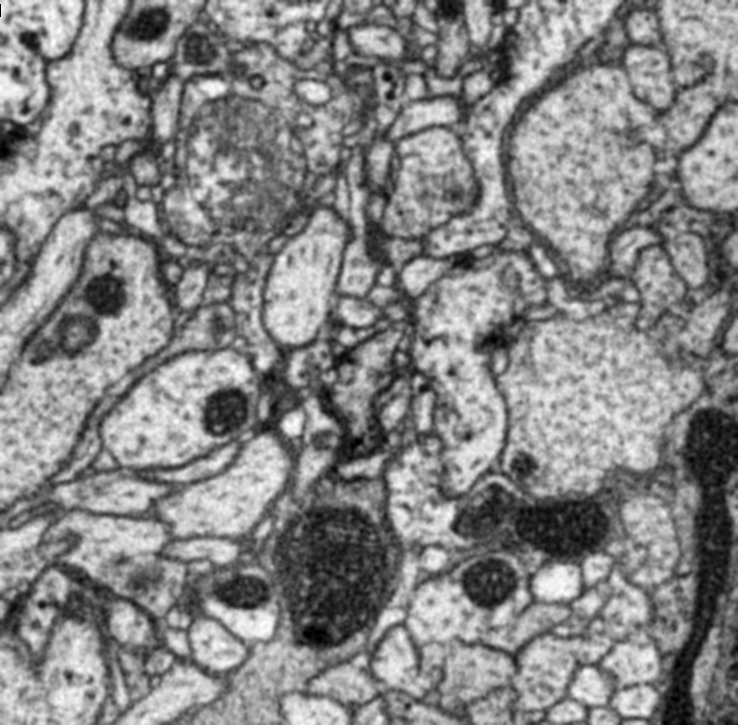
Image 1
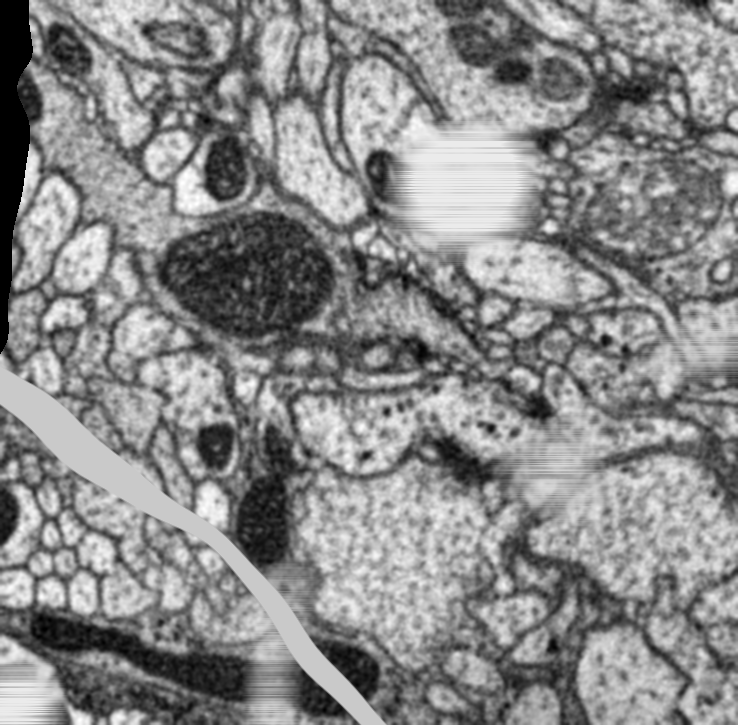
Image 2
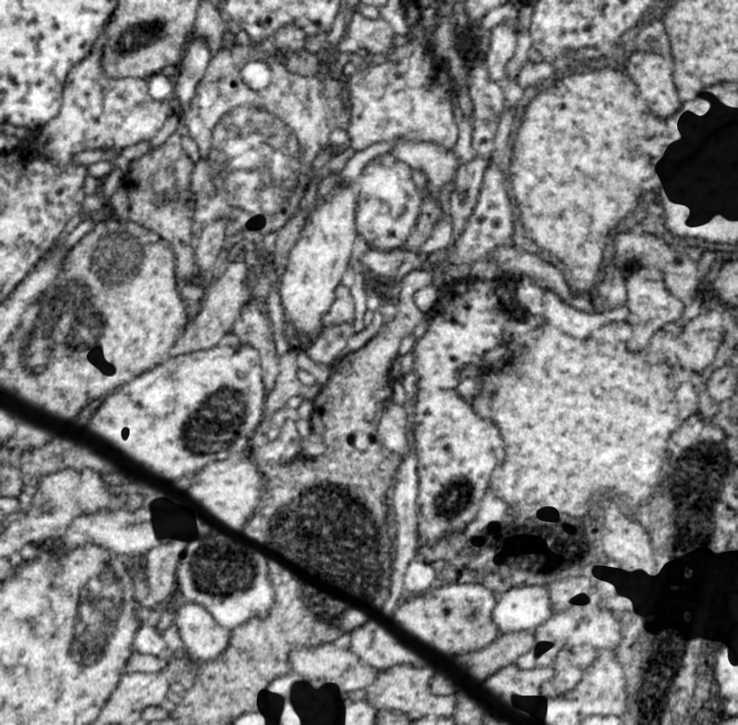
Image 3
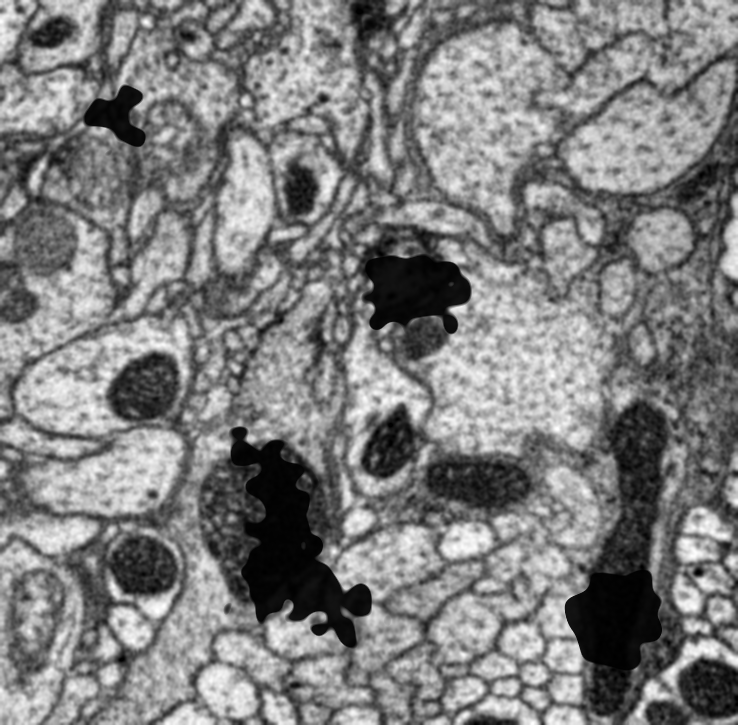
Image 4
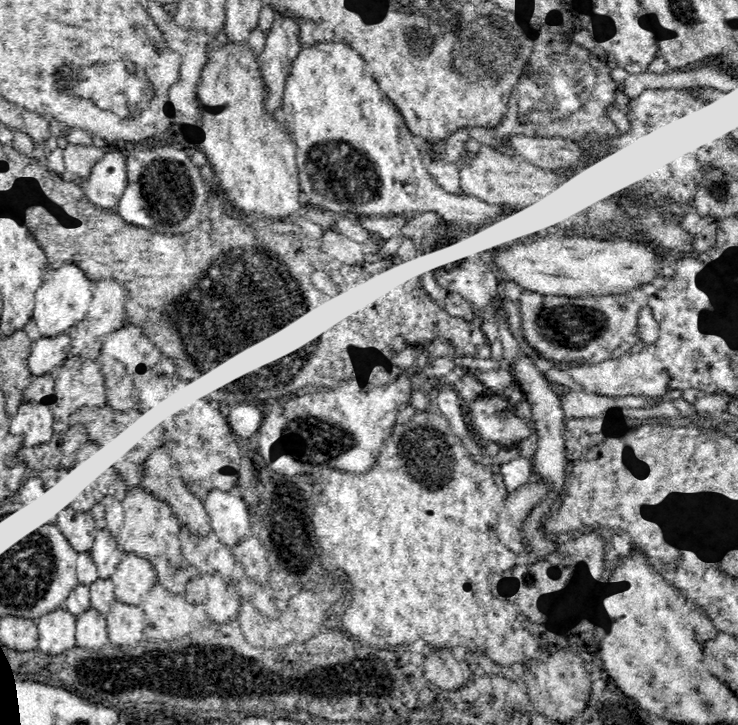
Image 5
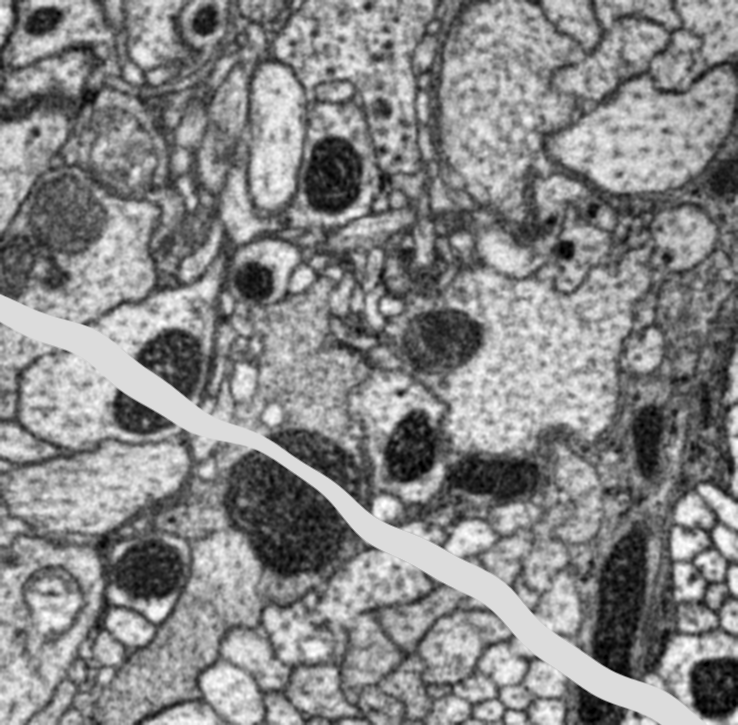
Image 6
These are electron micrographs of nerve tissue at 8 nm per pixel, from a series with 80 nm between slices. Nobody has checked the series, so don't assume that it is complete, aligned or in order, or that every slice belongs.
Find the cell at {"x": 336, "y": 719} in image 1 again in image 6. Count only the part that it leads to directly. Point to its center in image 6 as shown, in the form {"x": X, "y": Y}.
{"x": 234, "y": 694}

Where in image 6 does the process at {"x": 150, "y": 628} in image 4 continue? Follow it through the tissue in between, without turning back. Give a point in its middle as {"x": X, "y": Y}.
{"x": 131, "y": 628}

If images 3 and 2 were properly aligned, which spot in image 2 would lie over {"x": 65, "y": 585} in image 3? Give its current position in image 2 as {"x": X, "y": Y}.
{"x": 207, "y": 9}

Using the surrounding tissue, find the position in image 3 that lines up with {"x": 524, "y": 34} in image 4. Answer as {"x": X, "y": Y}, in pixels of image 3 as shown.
{"x": 615, "y": 77}

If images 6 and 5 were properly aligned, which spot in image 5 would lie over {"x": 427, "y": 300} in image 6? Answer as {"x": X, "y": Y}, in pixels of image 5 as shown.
{"x": 465, "y": 434}

